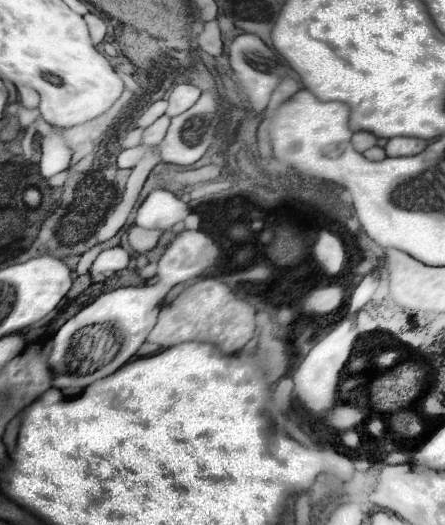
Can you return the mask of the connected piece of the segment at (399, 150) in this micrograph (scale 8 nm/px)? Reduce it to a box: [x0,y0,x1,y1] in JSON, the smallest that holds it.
[385,137,429,157]

